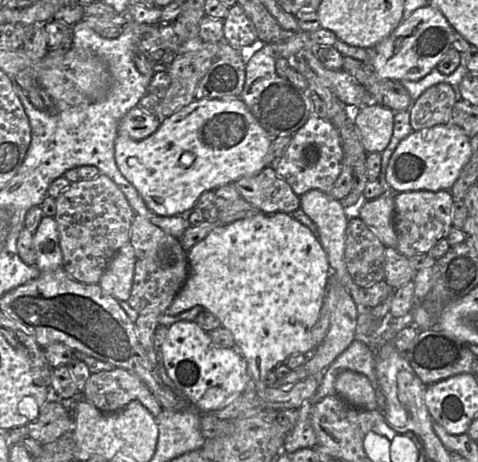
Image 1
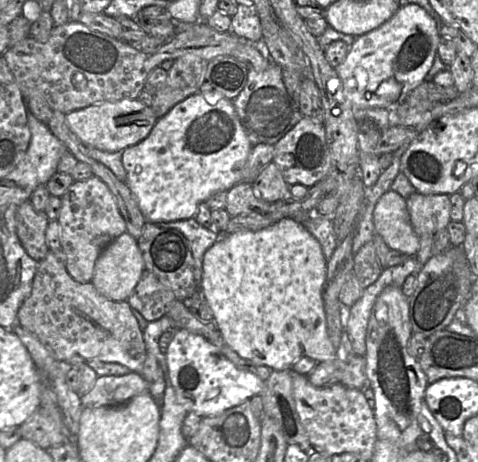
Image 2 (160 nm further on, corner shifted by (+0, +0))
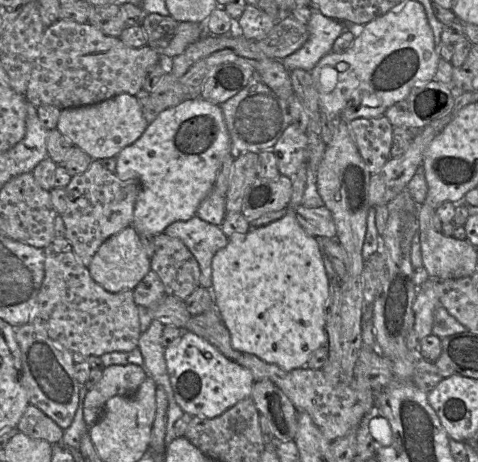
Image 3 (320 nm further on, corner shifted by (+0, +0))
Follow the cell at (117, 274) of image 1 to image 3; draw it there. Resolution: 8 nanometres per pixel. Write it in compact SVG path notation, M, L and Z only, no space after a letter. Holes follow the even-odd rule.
M133 226L108 238L92 258L88 270L93 280L107 292L119 293L134 290L151 270L150 258L141 244L139 233Z

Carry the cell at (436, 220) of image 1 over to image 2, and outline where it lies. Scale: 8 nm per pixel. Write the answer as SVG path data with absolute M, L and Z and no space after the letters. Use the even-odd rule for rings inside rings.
M416 191L406 199L406 204L411 225L419 238L434 236L451 221L447 194L424 195Z

